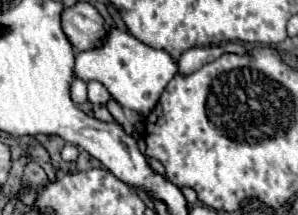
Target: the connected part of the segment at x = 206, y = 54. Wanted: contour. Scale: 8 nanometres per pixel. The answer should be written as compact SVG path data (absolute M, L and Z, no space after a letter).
M226 44L226 46L212 46L212 48L192 48L184 52L178 60L178 74L188 76L208 64L210 60L216 60L222 52L244 52L240 44Z

